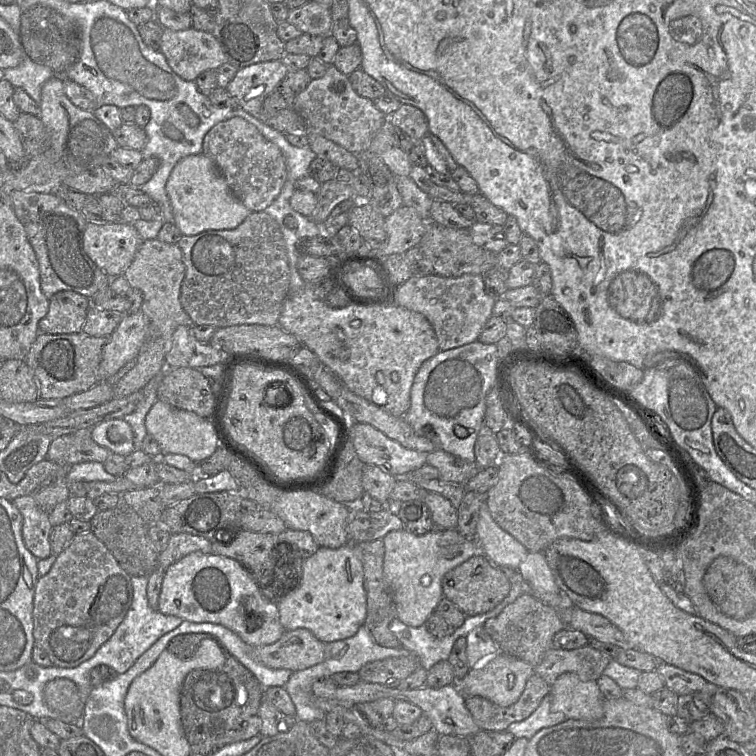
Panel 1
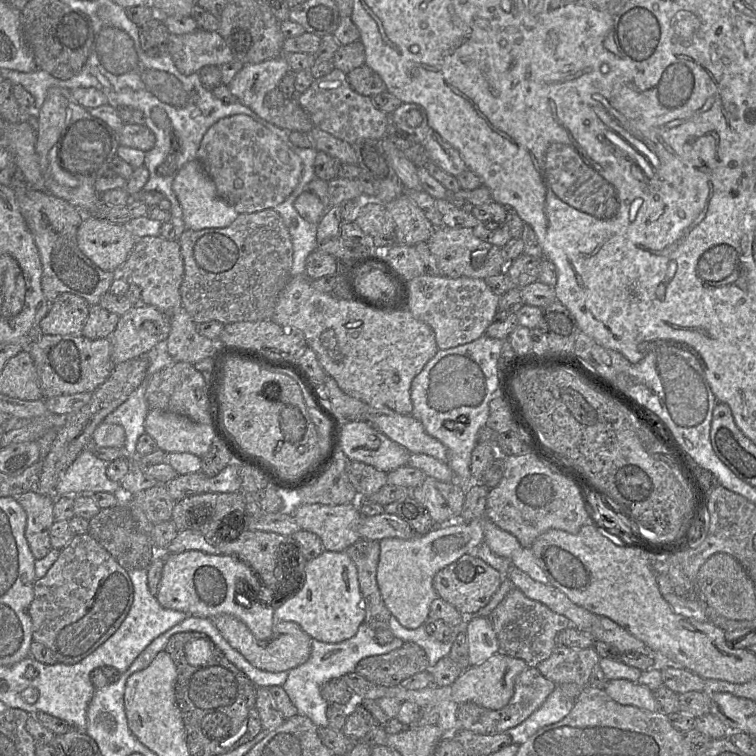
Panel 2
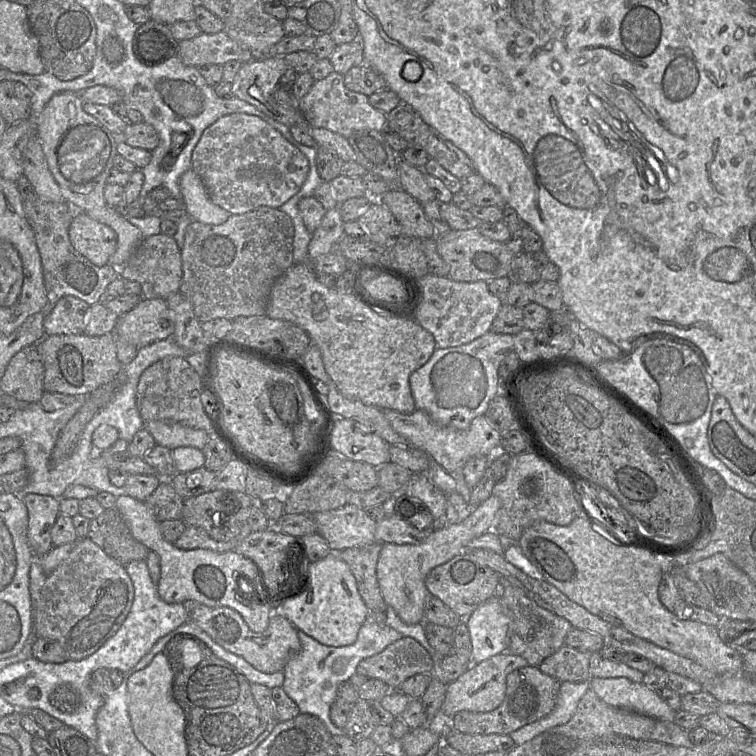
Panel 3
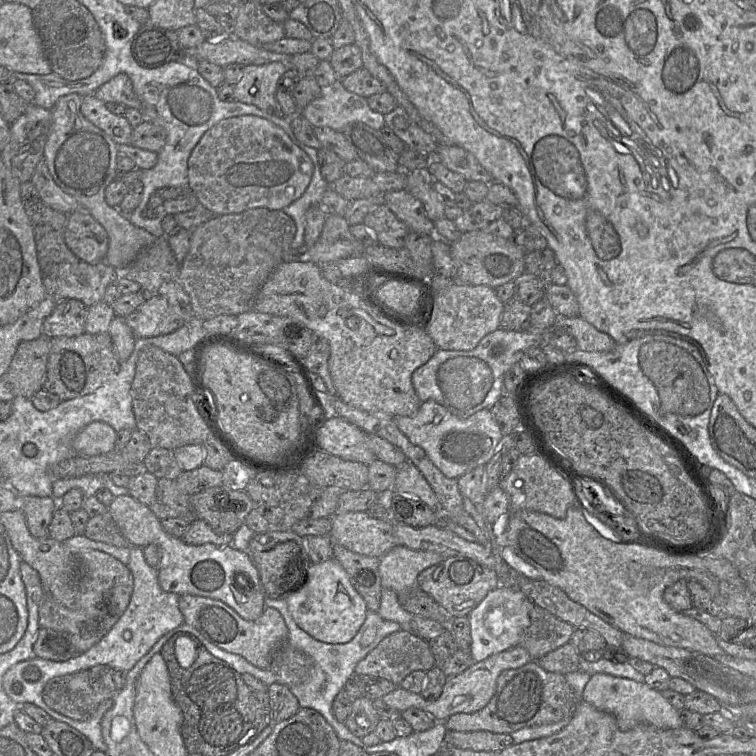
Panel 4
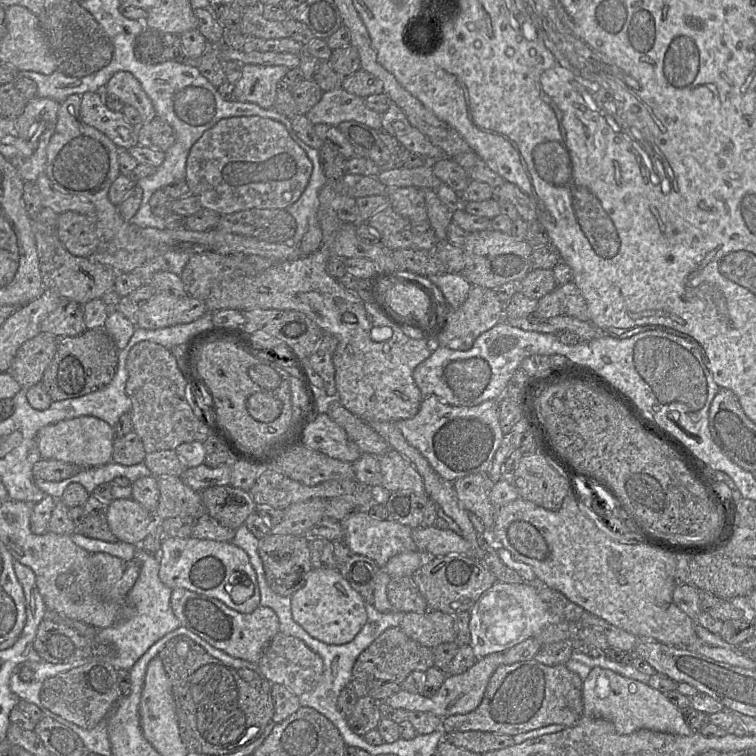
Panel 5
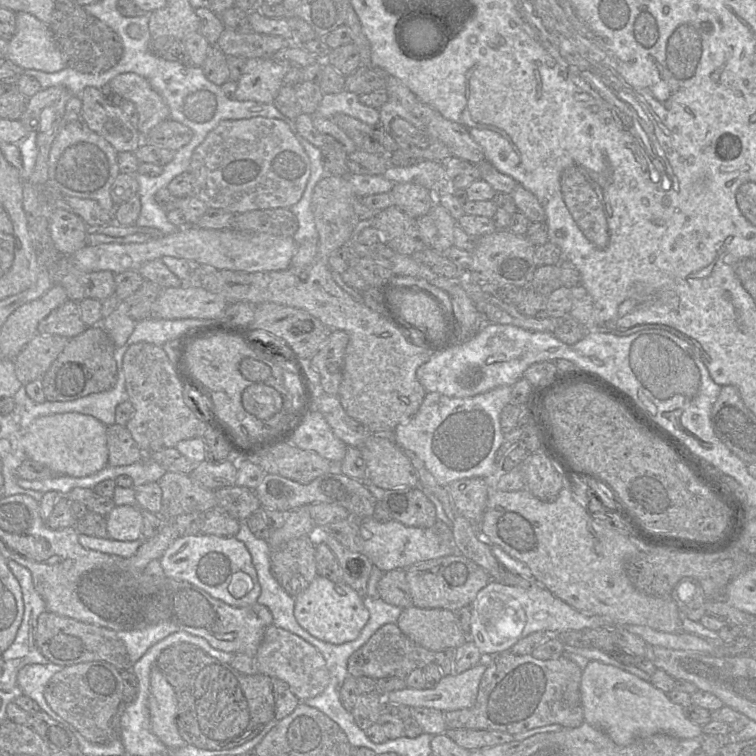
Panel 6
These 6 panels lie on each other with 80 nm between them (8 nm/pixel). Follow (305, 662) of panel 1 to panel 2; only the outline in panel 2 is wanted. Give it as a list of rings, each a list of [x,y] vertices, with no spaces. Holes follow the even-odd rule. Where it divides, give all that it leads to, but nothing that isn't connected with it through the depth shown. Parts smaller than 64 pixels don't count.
[[[222,614],[210,619],[228,644],[259,670],[269,673],[289,672],[310,658],[312,639],[296,623],[276,621],[271,637],[265,641],[257,641],[247,626],[231,615]]]

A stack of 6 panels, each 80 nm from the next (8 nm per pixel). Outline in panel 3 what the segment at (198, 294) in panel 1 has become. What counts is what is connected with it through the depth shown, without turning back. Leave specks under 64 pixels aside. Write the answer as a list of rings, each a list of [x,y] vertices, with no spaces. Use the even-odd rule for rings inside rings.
[[[260,206],[243,214],[232,214],[222,224],[191,221],[180,248],[182,280],[179,291],[190,302],[196,319],[202,323],[216,318],[233,320],[239,316],[266,315],[274,282],[293,261],[294,226],[291,218],[278,208]]]

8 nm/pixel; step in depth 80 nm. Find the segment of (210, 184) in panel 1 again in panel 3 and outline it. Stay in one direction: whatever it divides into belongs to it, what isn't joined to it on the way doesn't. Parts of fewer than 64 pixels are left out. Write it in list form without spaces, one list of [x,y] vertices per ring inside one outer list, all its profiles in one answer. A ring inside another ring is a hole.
[[[192,168],[180,177],[179,187],[182,205],[192,221],[218,225],[232,215],[210,200],[201,178]]]

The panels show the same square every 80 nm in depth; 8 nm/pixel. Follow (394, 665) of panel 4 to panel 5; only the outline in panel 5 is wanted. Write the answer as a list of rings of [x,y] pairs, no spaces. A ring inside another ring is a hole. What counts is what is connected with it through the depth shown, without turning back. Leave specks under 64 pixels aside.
[[[392,627],[385,630],[359,655],[352,669],[352,679],[383,680],[401,685],[413,671],[425,673],[432,666],[434,666],[434,654],[431,648],[409,638],[400,627]]]

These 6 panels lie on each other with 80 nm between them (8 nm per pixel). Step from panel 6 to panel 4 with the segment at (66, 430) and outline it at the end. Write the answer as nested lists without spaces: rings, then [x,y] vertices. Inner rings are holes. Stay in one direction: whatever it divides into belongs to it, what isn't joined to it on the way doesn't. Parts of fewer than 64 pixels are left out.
[[[92,422],[82,428],[72,440],[75,456],[97,456],[114,451],[117,432],[103,422]]]

